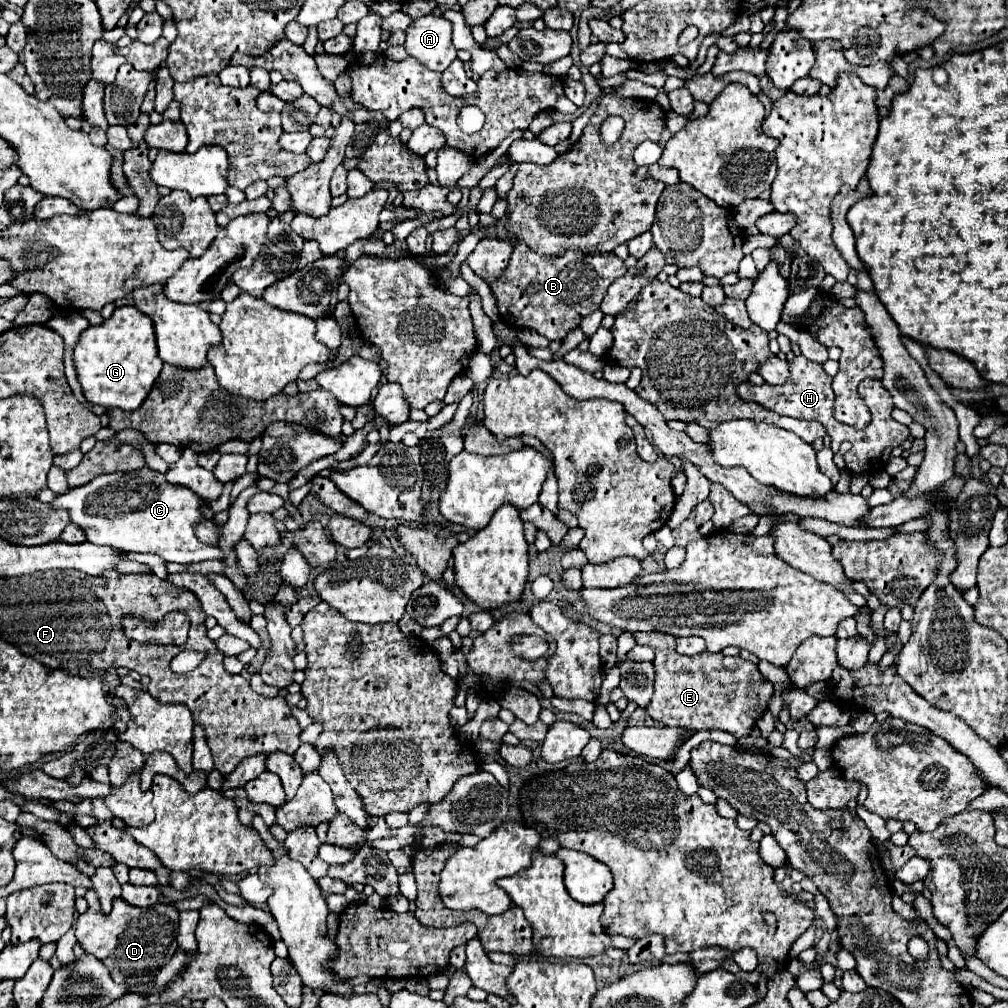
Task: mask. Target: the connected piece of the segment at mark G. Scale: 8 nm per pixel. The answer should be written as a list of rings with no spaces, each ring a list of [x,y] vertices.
[[[117,307],[111,315],[111,319],[103,321],[97,327],[89,327],[81,333],[75,349],[73,349],[73,365],[77,371],[77,379],[81,383],[83,395],[93,405],[103,405],[107,409],[119,407],[123,411],[135,411],[141,407],[145,397],[149,395],[153,381],[161,373],[163,361],[157,355],[155,347],[155,333],[153,333],[153,321],[137,311],[135,307]]]

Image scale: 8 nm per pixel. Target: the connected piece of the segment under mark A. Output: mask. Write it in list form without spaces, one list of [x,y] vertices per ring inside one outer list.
[[[435,15],[415,19],[407,27],[405,49],[431,71],[445,71],[457,57],[451,43],[451,23]]]

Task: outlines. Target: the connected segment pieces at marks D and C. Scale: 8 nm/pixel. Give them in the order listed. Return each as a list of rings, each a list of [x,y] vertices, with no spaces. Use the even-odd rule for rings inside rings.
[[[93,889],[87,891],[85,895],[89,903],[89,911],[79,915],[79,921],[75,925],[75,935],[79,945],[95,955],[107,969],[109,975],[115,983],[125,983],[125,985],[151,985],[153,979],[143,979],[143,977],[153,977],[177,951],[177,919],[179,911],[173,905],[161,905],[157,903],[155,907],[141,909],[125,903],[123,899],[115,899],[113,911],[107,915],[101,911],[97,895]]]
[[[143,467],[129,473],[99,475],[91,483],[69,489],[51,501],[53,509],[69,511],[71,523],[81,527],[89,543],[111,545],[123,551],[155,553],[163,561],[198,563],[204,560],[222,561],[218,545],[205,545],[195,536],[195,527],[205,519],[199,509],[199,499],[189,487],[171,485],[157,471]]]

